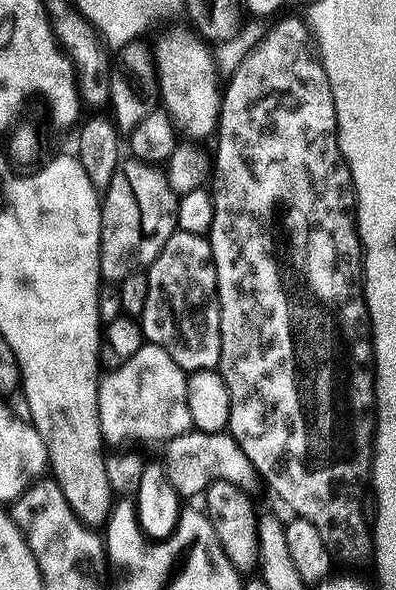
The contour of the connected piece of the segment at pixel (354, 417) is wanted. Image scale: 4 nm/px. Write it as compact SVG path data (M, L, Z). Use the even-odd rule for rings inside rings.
M288 18L285 22L280 22L256 47L253 48L252 54L248 54L236 66L236 71L232 74L232 79L228 82L228 87L224 86L220 100L220 120L218 123L218 133L215 135L216 154L214 152L214 181L210 186L212 203L214 204L214 220L210 231L210 241L212 244L212 263L216 266L216 298L220 301L220 365L218 372L223 376L224 383L230 396L230 416L228 417L228 430L234 441L236 441L241 450L247 453L248 459L252 462L256 473L264 470L263 477L268 474L272 478L271 484L267 489L274 495L280 490L280 454L284 458L292 459L292 466L308 466L312 462L312 470L324 470L324 478L328 478L328 466L332 462L352 462L352 478L364 470L364 466L372 469L372 452L374 449L374 435L376 433L376 387L374 385L374 355L372 353L372 328L368 320L368 305L364 302L364 260L362 257L362 247L360 244L360 232L356 229L356 189L350 176L350 168L340 151L340 141L336 135L336 113L334 112L334 92L330 92L330 82L326 80L324 69L321 68L319 61L315 57L308 55L307 46L310 46L310 31L303 21L296 18Z

